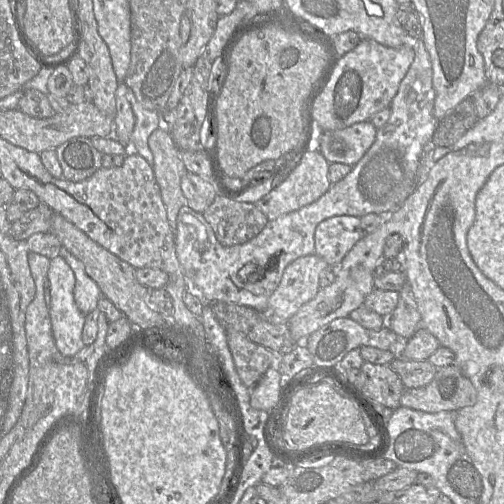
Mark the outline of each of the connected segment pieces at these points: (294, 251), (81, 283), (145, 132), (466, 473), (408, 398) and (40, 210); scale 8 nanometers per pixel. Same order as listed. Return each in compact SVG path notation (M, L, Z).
M409 36L414 50L414 60L400 82L397 94L390 103L391 115L381 128L377 129L376 138L364 156L352 167L340 181L331 184L328 191L315 202L296 211L284 214L268 221L263 230L250 241L226 247L216 238L212 227L203 217L188 205L182 206L176 220L175 248L181 268L189 283L207 303L213 301L231 302L250 307L258 312L266 311L272 293L278 287L285 268L295 259L315 254L314 233L323 220L339 215L362 217L369 213L382 216L397 210L422 181L422 156L425 145L431 141L439 120L433 115L435 90L432 80L432 64L429 53L422 39Z
M63 246L60 250L60 256L74 272L74 300L79 310L86 316L97 308L98 301L102 296L101 291L87 275L83 263Z
M130 88L127 89L126 98L135 115L131 141L135 144L137 153L153 167L154 158L148 145L148 139L151 133L159 128L160 112L143 107Z
M467 457L452 465L448 472L448 481L452 488L465 498L479 500L482 494L481 477Z
M455 364L437 369L432 381L420 388L405 389L400 398L403 407L427 413L458 411L473 406L477 392L471 381Z
M40 203L36 208L26 211L23 216L11 224L11 235L16 240L27 240L39 232L51 232L53 214L47 205Z

